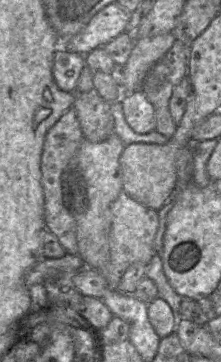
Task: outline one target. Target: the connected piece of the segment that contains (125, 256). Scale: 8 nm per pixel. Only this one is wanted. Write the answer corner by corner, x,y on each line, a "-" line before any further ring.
122,191
111,205
111,214
110,256
112,263
121,272
125,272
135,262
149,265
155,254
154,240
159,228
158,211
138,203

